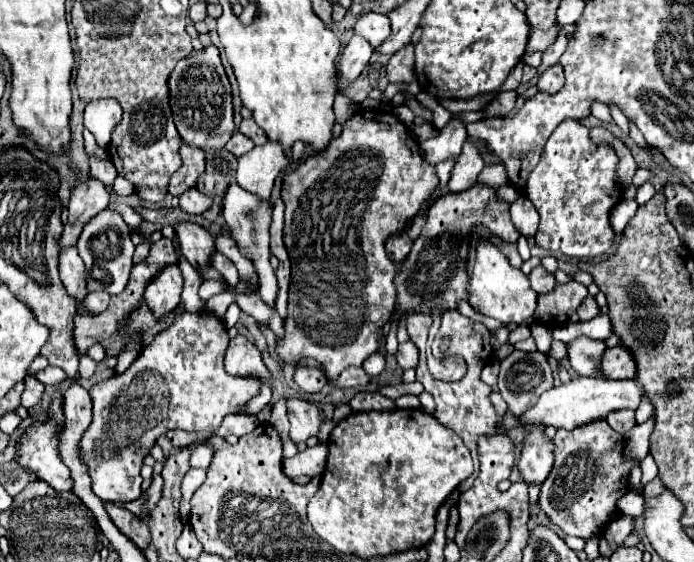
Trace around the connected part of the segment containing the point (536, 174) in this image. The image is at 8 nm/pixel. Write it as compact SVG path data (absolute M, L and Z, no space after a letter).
M561 122L549 136L539 164L529 174L525 196L535 204L541 222L535 242L555 254L595 258L609 250L615 232L609 224L611 210L623 200L617 186L617 156L611 146L595 146L581 122Z

